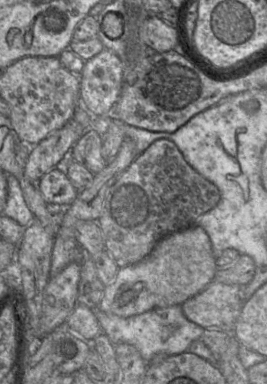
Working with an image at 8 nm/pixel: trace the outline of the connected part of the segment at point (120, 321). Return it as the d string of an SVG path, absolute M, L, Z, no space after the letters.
M181 305L154 308L130 317L106 313L99 308L92 310L99 321L102 332L109 337L114 345L128 343L135 346L146 362L150 362L158 353L177 355L187 351L190 344L200 339L205 330L186 318Z

